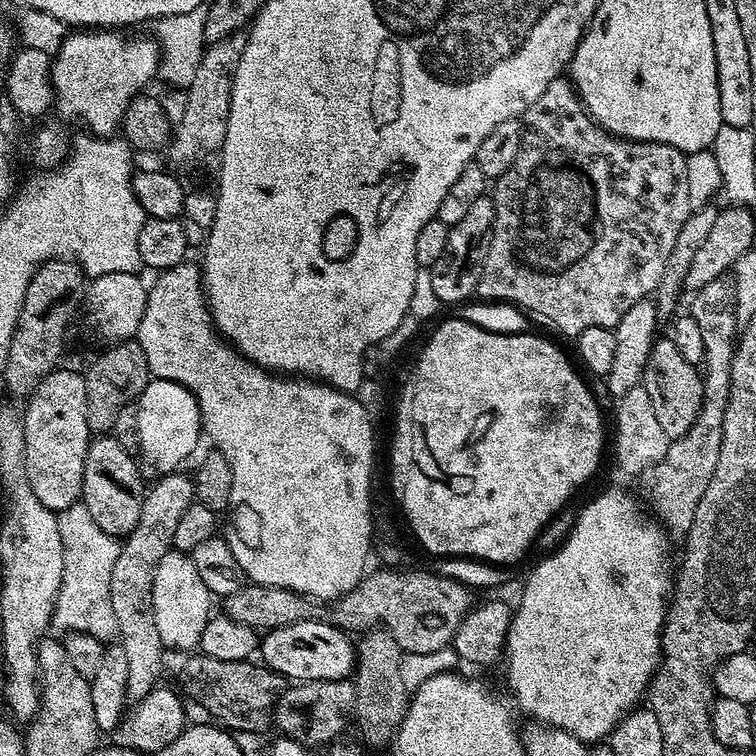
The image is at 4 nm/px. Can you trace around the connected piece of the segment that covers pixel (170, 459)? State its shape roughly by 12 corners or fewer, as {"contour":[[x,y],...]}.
{"contour":[[149,379],[138,407],[140,452],[177,471],[202,440],[195,394]]}

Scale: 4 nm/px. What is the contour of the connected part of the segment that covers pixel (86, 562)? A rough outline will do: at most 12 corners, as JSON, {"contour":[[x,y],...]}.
{"contour":[[82,502],[58,513],[64,580],[54,620],[117,635],[110,576],[121,541]]}

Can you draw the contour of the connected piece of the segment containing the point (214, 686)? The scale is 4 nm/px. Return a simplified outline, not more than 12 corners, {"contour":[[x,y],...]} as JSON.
{"contour":[[203,654],[179,687],[225,729],[267,733],[285,677]]}

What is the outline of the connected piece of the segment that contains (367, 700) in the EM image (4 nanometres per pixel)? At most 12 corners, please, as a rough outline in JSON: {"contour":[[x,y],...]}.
{"contour":[[383,630],[357,641],[355,723],[387,747],[408,712],[403,652]]}

